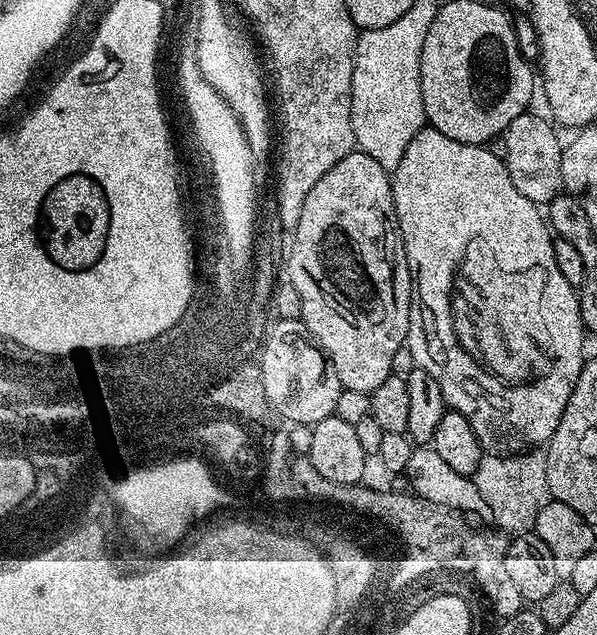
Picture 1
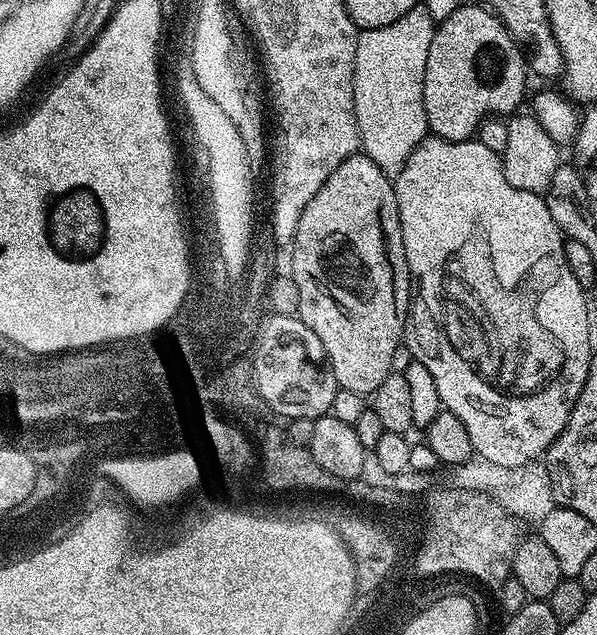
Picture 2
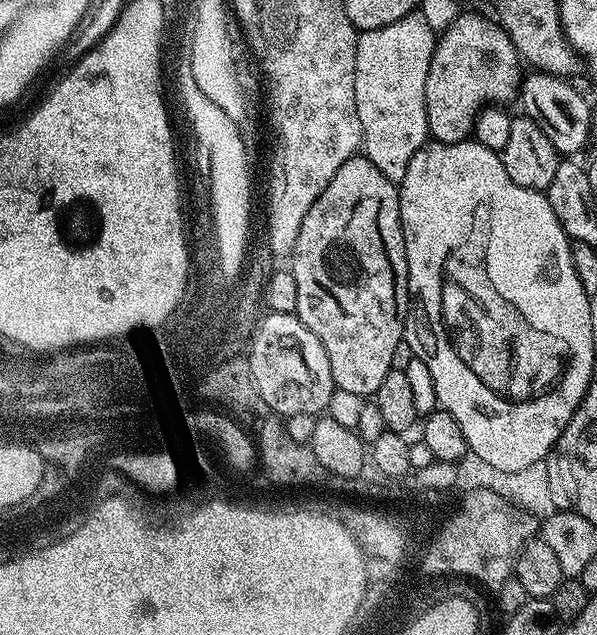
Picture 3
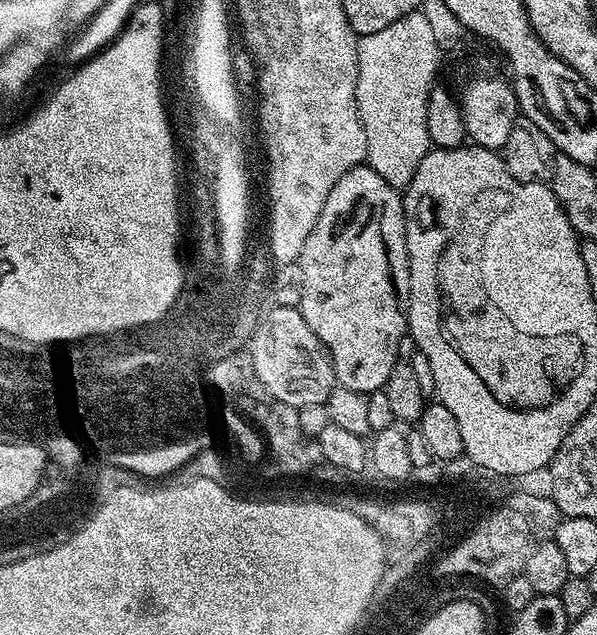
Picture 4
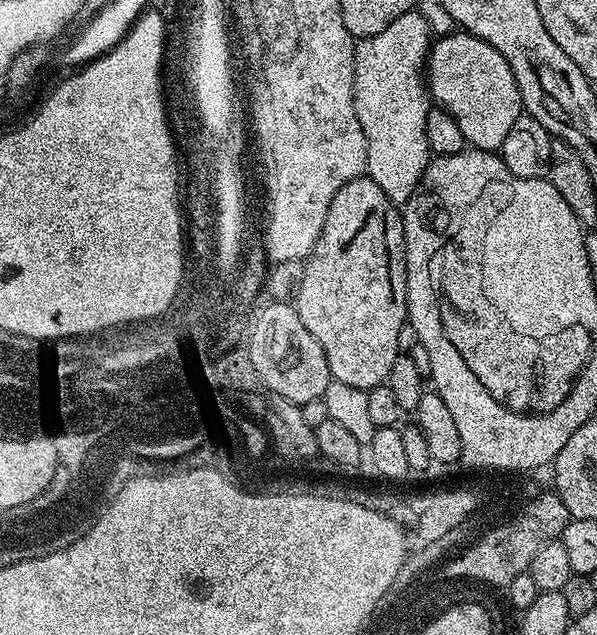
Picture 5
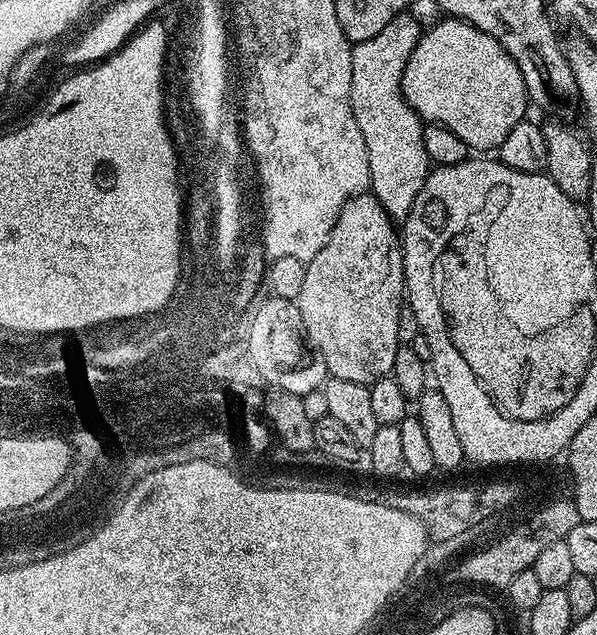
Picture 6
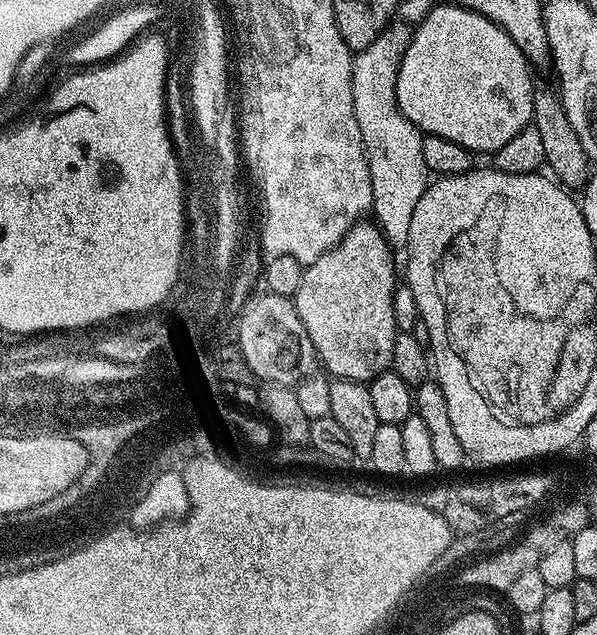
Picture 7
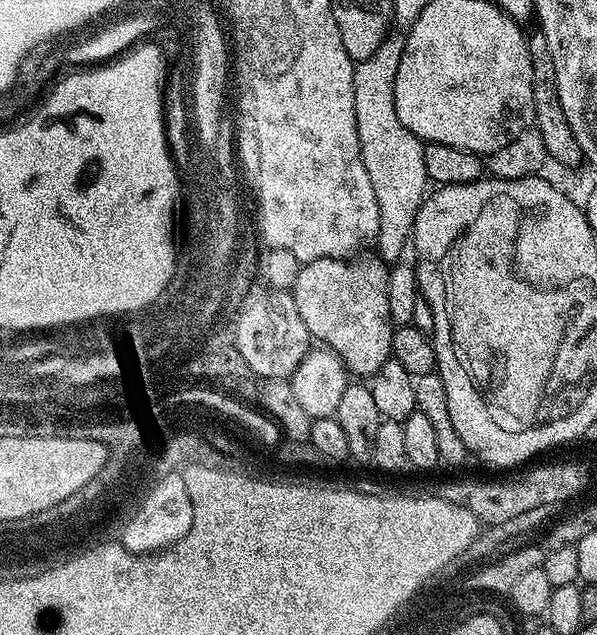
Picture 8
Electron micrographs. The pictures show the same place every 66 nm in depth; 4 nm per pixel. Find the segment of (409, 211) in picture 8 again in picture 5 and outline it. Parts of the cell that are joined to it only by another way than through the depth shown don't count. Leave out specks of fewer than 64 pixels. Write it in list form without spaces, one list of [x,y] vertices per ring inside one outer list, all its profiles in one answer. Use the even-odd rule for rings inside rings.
[[[419,10],[394,18],[386,30],[365,36],[356,44],[354,58],[354,110],[366,134],[367,175],[390,198],[402,206],[414,194],[428,168],[430,153],[426,142],[426,114],[430,97],[426,91],[425,68],[434,34]]]

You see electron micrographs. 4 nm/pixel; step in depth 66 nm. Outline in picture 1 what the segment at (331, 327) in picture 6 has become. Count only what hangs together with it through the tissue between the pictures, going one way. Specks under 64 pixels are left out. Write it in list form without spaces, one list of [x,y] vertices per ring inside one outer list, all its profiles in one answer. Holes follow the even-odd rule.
[[[354,150],[350,154],[346,154],[346,158],[342,158],[342,162],[330,166],[330,170],[326,170],[326,174],[322,174],[322,178],[318,178],[318,182],[314,182],[314,190],[310,190],[310,194],[306,194],[302,214],[294,229],[296,237],[293,240],[291,237],[290,247],[286,252],[286,280],[287,283],[294,286],[294,290],[298,290],[298,298],[302,298],[300,319],[308,327],[312,337],[319,342],[321,350],[328,355],[328,361],[332,363],[340,379],[341,388],[362,390],[369,394],[378,390],[378,386],[382,386],[382,382],[386,382],[386,378],[392,375],[394,354],[398,354],[398,350],[405,347],[408,339],[408,323],[410,322],[414,285],[403,243],[394,231],[396,227],[396,207],[392,201],[390,173],[382,166],[378,166],[378,162],[374,162],[374,158],[370,158],[365,152]]]

